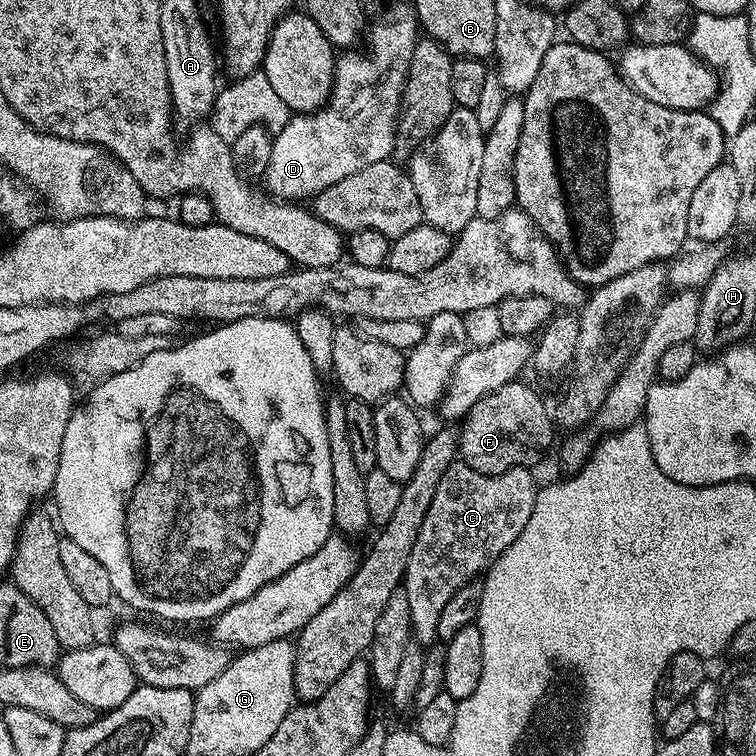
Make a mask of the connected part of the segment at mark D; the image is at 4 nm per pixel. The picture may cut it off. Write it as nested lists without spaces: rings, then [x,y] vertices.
[[[411,3],[396,4],[373,28],[371,25],[363,47],[359,50],[344,50],[337,55],[336,73],[328,103],[316,112],[293,115],[288,124],[272,136],[270,160],[262,173],[267,195],[281,202],[300,202],[303,196],[315,197],[317,192],[342,182],[342,178],[358,174],[358,170],[366,170],[366,166],[374,166],[374,162],[382,162],[393,155],[392,147],[398,141],[398,117],[404,99],[404,83],[408,80],[410,58],[414,54],[417,39],[415,7]]]

